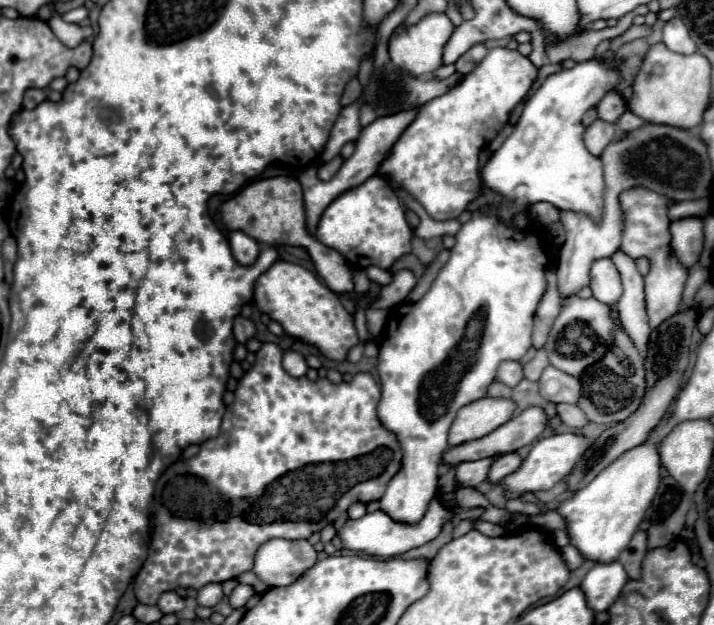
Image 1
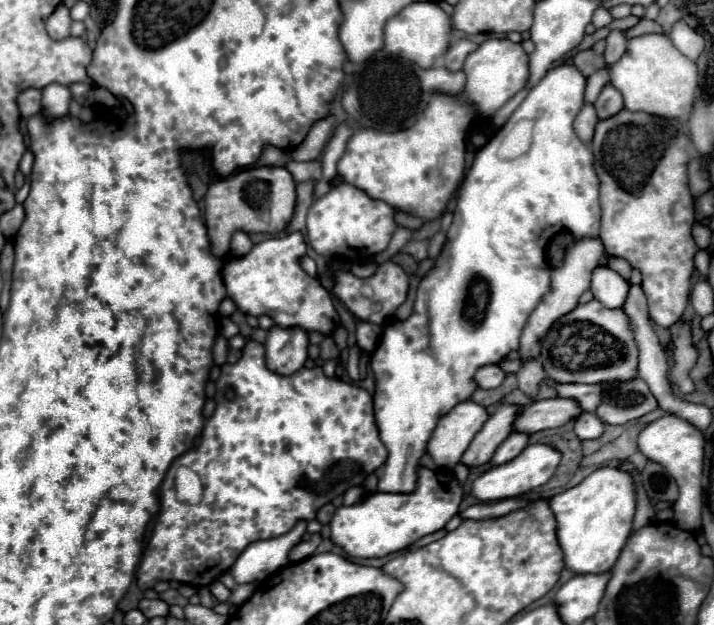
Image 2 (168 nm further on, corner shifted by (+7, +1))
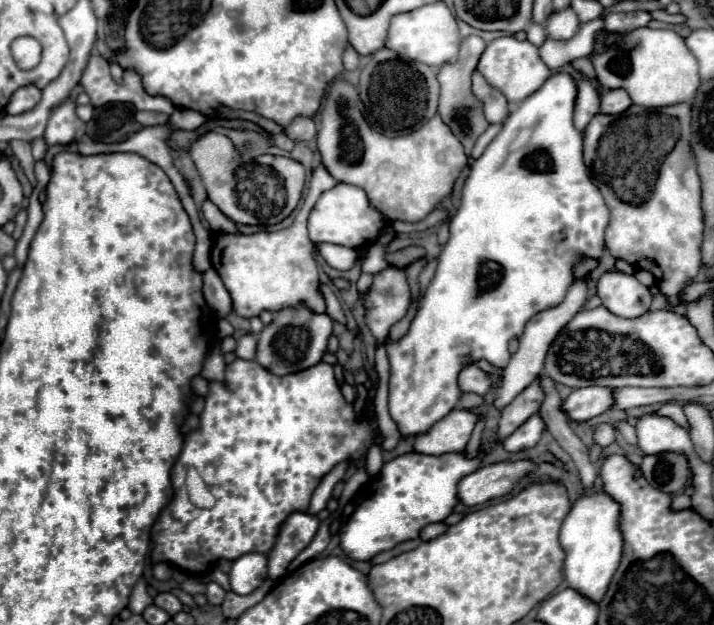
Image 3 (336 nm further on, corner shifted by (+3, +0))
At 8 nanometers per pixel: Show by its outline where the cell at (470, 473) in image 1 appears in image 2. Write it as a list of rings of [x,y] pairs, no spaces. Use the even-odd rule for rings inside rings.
[[[501,403],[499,409],[495,411],[495,415],[491,415],[487,419],[487,423],[483,425],[483,429],[475,435],[475,439],[471,441],[461,463],[475,467],[475,465],[483,465],[487,461],[491,461],[495,449],[511,435],[513,423],[515,423],[515,417],[519,411],[521,411],[521,405]]]

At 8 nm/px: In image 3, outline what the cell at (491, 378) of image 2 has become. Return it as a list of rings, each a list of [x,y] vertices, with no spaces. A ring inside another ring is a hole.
[[[469,364],[459,374],[459,388],[463,388],[463,392],[475,392],[485,396],[493,388],[493,380],[479,366]]]

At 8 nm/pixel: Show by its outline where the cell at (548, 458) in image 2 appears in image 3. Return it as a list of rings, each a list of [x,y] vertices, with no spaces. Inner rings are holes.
[[[529,458],[483,466],[459,482],[459,500],[465,506],[477,506],[507,496],[515,484],[533,470],[537,470],[537,464]]]

